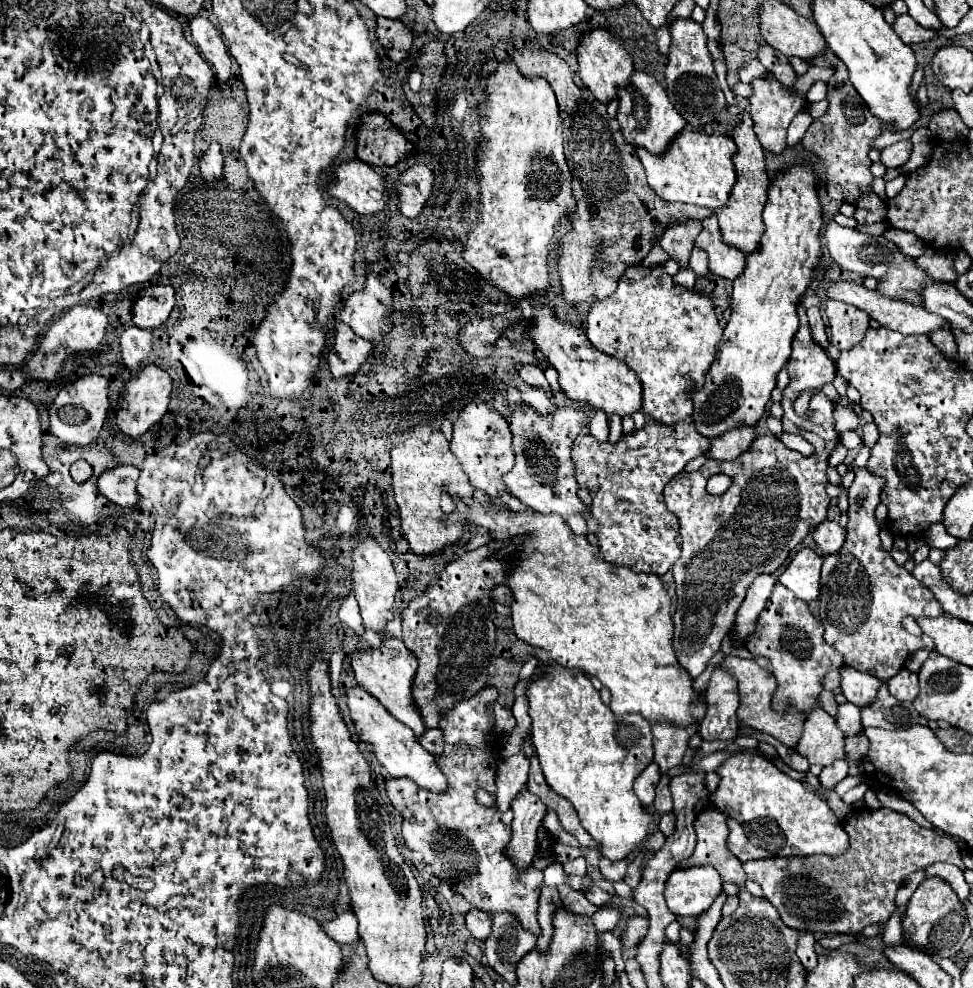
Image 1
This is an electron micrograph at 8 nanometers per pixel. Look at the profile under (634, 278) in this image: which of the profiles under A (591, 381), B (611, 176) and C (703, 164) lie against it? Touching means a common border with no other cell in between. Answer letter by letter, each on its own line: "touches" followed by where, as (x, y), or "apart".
A: touches (617, 359)
B: touches (616, 285)
C: apart

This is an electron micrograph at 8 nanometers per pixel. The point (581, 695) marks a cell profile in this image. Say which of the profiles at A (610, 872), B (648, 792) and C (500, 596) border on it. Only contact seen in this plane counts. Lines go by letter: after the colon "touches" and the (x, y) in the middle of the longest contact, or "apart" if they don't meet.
A: touches (613, 861)
B: touches (635, 792)
C: apart

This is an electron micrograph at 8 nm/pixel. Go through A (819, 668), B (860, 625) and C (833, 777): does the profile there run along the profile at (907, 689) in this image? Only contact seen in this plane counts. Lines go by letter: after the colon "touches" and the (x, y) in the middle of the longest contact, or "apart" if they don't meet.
A: apart
B: touches (895, 674)
C: apart

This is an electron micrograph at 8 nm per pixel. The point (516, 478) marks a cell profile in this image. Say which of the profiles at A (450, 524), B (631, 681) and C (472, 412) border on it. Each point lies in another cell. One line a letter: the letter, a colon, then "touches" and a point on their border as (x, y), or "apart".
A: apart
B: touches (546, 513)
C: touches (514, 456)

